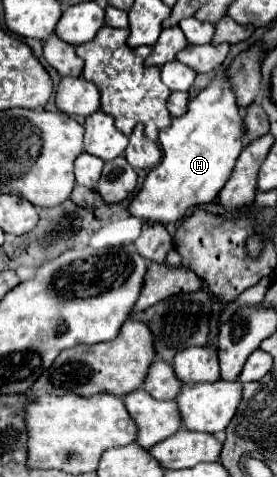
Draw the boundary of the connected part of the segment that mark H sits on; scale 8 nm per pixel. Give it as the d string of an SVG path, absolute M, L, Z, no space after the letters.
M216 77L204 91L200 91L190 103L188 111L182 117L174 117L170 127L160 129L160 145L164 151L162 161L146 175L146 181L142 189L136 193L134 201L128 205L128 213L132 217L138 217L146 223L176 223L180 221L190 207L212 203L218 195L218 191L228 181L228 175L232 173L232 167L244 147L244 121L242 115L232 99L232 89L228 83L224 83L224 77Z

